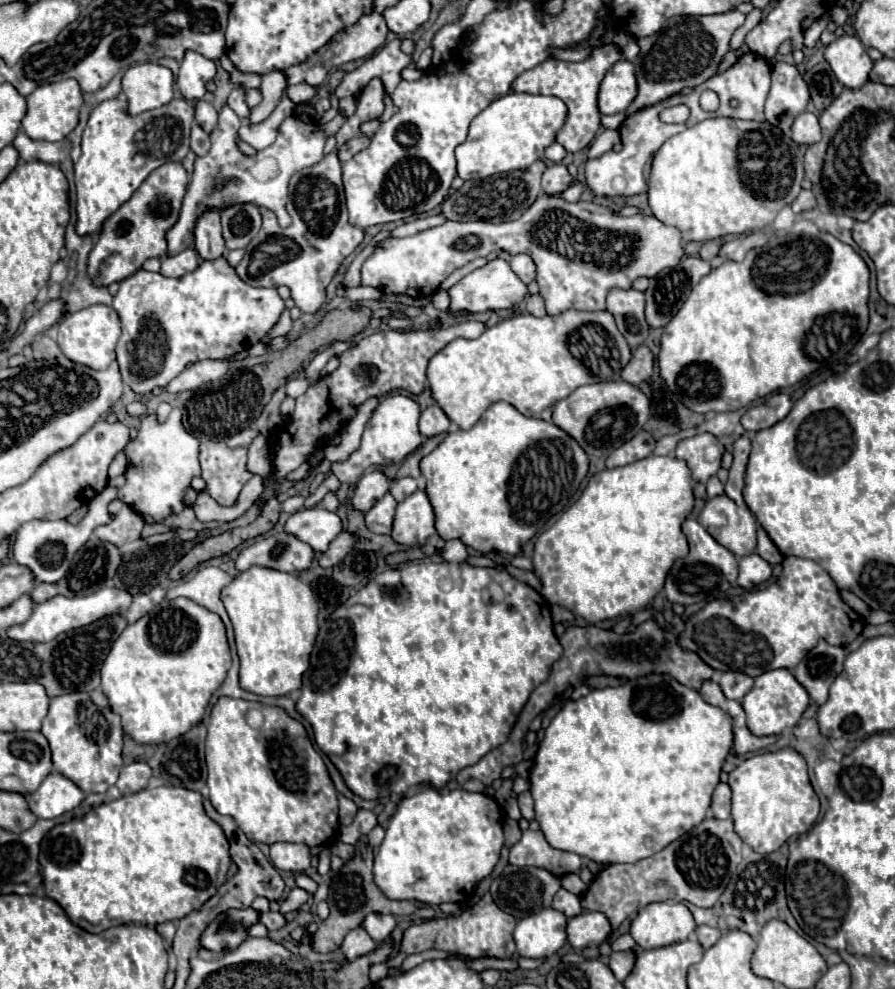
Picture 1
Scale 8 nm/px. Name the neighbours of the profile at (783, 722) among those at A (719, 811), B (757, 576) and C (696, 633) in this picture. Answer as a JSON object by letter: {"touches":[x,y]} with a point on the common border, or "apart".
{"A":"apart","B":"apart","C":{"touches":[773,670]}}

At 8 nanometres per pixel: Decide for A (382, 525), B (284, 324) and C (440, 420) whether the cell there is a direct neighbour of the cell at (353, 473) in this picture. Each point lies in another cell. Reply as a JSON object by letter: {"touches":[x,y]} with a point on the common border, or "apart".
{"A":"apart","B":"apart","C":{"touches":[418,425]}}

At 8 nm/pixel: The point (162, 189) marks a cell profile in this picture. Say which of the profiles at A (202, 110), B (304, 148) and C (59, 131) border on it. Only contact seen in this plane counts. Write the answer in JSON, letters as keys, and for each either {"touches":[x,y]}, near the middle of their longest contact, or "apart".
{"A":"apart","B":{"touches":[178,215]},"C":"apart"}

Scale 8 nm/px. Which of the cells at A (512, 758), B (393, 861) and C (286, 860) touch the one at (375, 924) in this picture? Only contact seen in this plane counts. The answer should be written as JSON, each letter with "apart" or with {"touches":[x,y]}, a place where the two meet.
{"A":"apart","B":"apart","C":"apart"}

